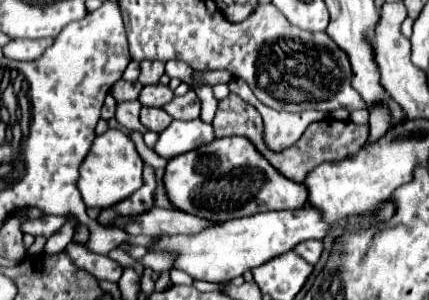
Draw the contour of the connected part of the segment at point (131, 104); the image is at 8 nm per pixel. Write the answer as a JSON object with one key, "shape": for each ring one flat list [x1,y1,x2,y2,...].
{"shape":[[122,101,116,107,116,121,130,131,136,129,144,133,146,127,140,123,140,109,142,109,140,101]]}

